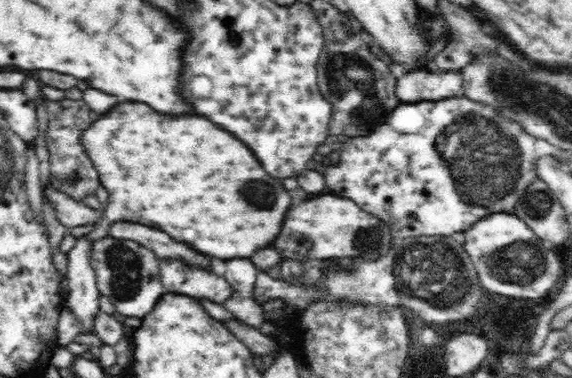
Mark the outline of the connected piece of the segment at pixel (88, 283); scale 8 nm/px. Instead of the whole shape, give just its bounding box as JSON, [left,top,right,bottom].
[65,236,100,334]

